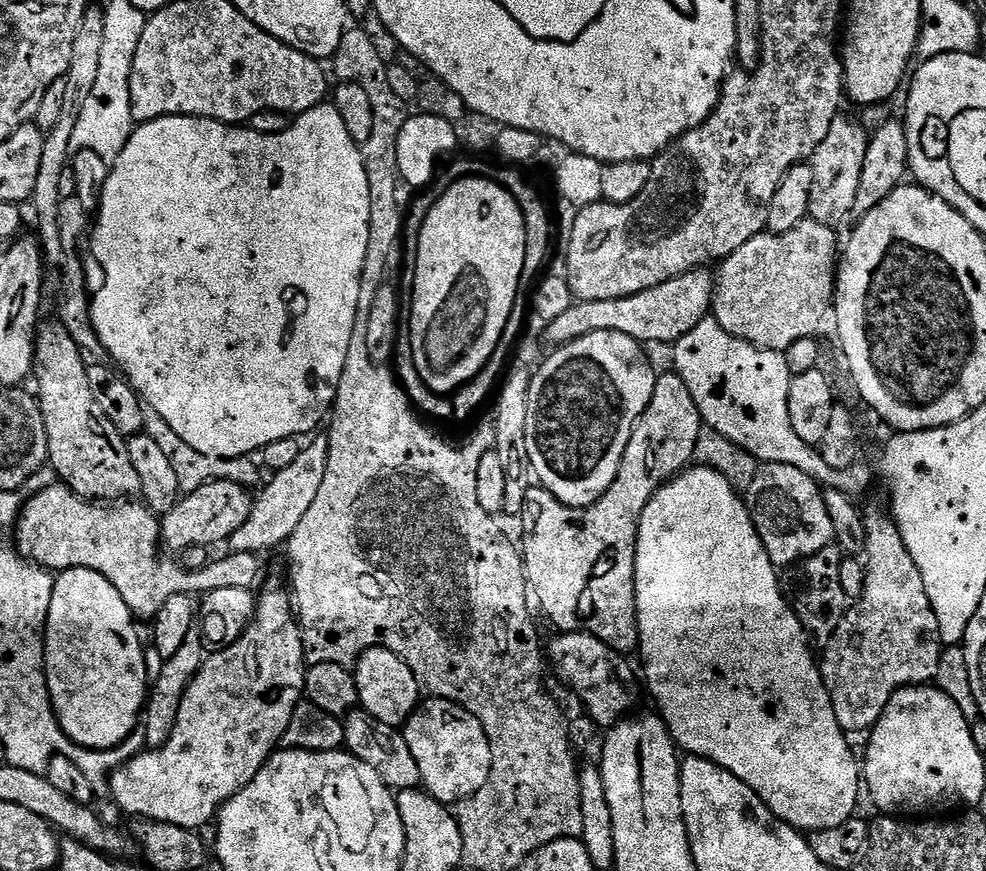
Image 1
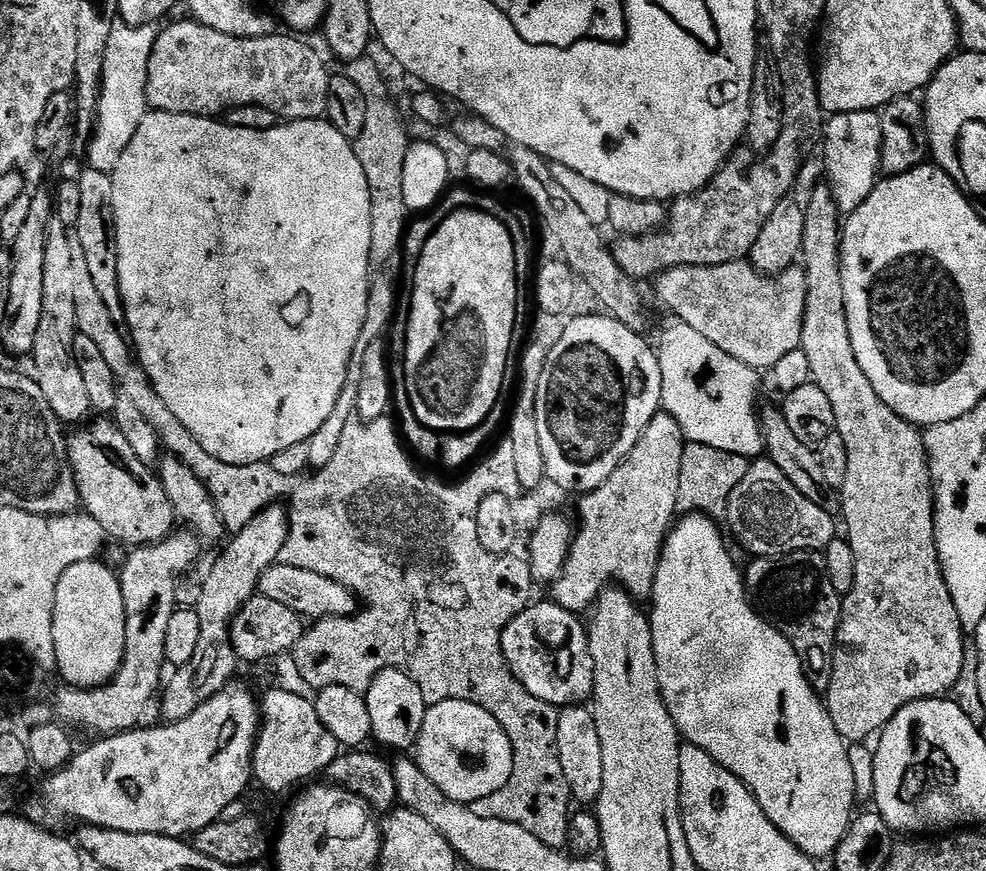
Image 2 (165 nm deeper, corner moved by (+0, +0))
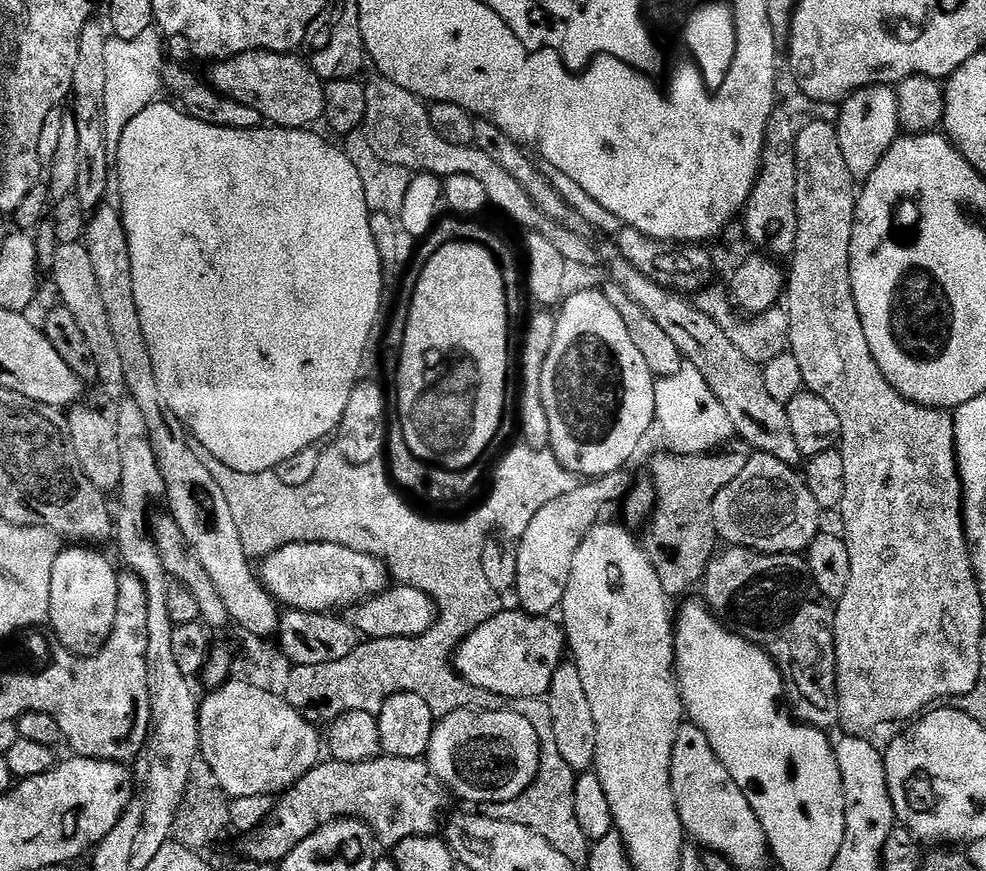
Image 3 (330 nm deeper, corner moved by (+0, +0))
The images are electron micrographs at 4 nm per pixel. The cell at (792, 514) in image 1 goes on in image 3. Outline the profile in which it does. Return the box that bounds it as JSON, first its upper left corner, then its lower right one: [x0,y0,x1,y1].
[712,452,822,554]

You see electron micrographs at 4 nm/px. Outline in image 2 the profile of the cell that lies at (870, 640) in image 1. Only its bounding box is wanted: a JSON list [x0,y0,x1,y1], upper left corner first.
[800,186,966,742]

